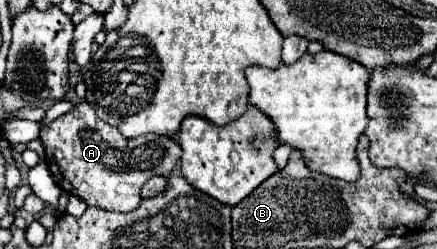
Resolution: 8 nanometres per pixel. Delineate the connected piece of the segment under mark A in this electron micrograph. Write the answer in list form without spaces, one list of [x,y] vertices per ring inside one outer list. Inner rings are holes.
[[[78,103],[66,115],[60,115],[40,131],[46,149],[46,163],[58,187],[78,195],[90,207],[128,213],[142,201],[140,189],[154,175],[170,175],[180,161],[182,147],[174,137],[156,133],[126,139],[116,127],[104,123],[88,103]]]

